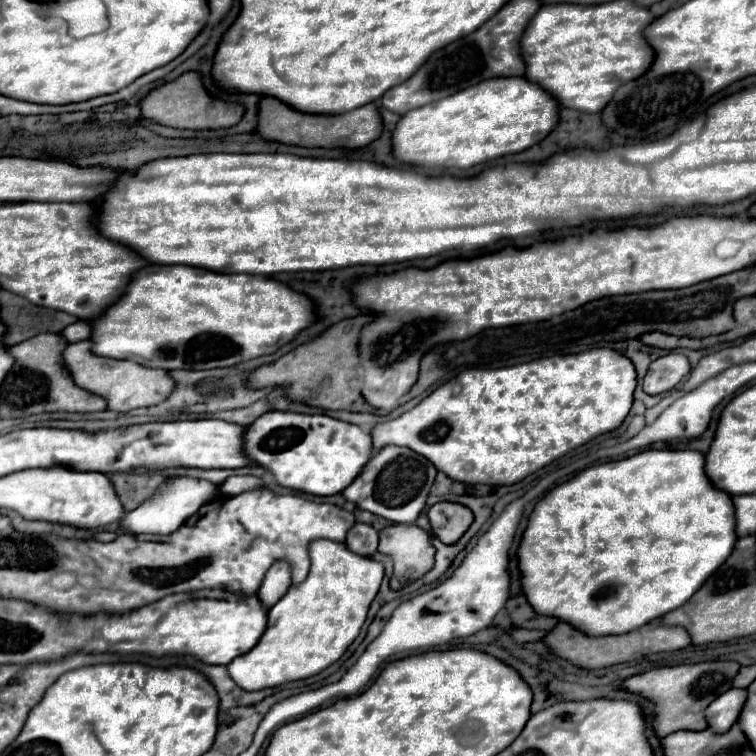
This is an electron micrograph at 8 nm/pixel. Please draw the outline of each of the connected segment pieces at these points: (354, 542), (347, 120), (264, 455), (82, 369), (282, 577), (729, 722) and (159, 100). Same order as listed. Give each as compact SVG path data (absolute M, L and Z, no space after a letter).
M357 522L357 524L349 530L345 544L347 544L355 554L373 556L373 554L377 552L379 534L377 534L377 530L375 530L371 524Z
M261 98L257 106L257 128L255 132L265 140L275 140L281 144L293 144L303 148L363 148L371 144L381 134L381 116L375 104L355 108L341 116L311 116L301 114L275 98Z
M267 412L247 428L245 452L255 464L269 468L281 486L313 496L331 496L329 492L343 492L361 472L373 456L373 440L361 426L325 414Z
M89 340L69 344L63 350L63 360L65 360L67 370L71 372L73 382L79 388L105 398L107 410L113 410L113 412L129 412L129 410L141 408L141 406L155 406L155 404L163 402L173 390L173 380L167 372L143 368L139 364L131 364L129 360L111 360L111 358L95 356L91 352Z
M277 560L265 574L261 588L257 590L259 600L269 608L273 606L291 586L291 566L287 560Z
M731 688L723 692L723 696L717 696L705 712L707 726L713 732L727 732L737 722L737 716L745 700L747 700L747 690L739 688Z
M185 72L173 82L165 82L163 86L157 86L141 100L141 116L155 120L163 126L171 128L183 128L183 130L219 130L219 128L231 128L235 126L241 116L243 108L233 102L223 102L211 98L203 84L201 76L197 72Z

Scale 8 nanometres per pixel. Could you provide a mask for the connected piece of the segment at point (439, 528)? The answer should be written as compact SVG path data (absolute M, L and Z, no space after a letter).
M437 502L435 506L429 508L429 522L431 522L433 534L441 542L453 544L471 526L473 512L467 506L463 506L463 504Z

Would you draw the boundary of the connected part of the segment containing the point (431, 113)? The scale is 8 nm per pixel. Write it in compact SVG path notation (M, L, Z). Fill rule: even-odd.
M525 78L483 80L455 96L407 112L393 132L393 156L425 168L471 168L541 142L557 126L557 112L555 100Z

